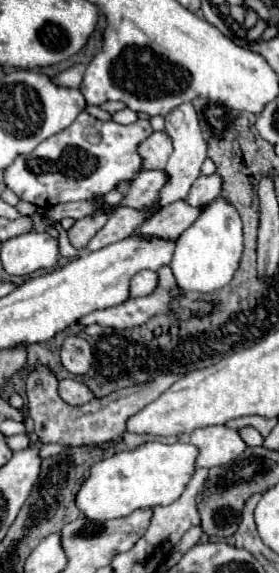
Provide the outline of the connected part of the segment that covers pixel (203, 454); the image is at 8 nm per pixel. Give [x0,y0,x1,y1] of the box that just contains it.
[189,425,247,467]

